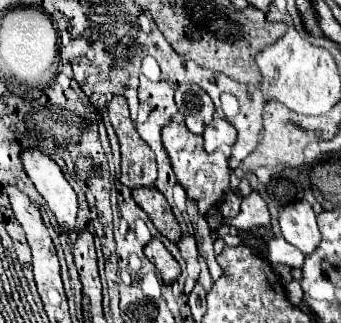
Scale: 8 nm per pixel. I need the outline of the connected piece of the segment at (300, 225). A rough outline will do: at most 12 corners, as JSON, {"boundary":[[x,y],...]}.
{"boundary":[[306,199],[280,213],[288,243],[304,255],[320,243],[316,215]]}

